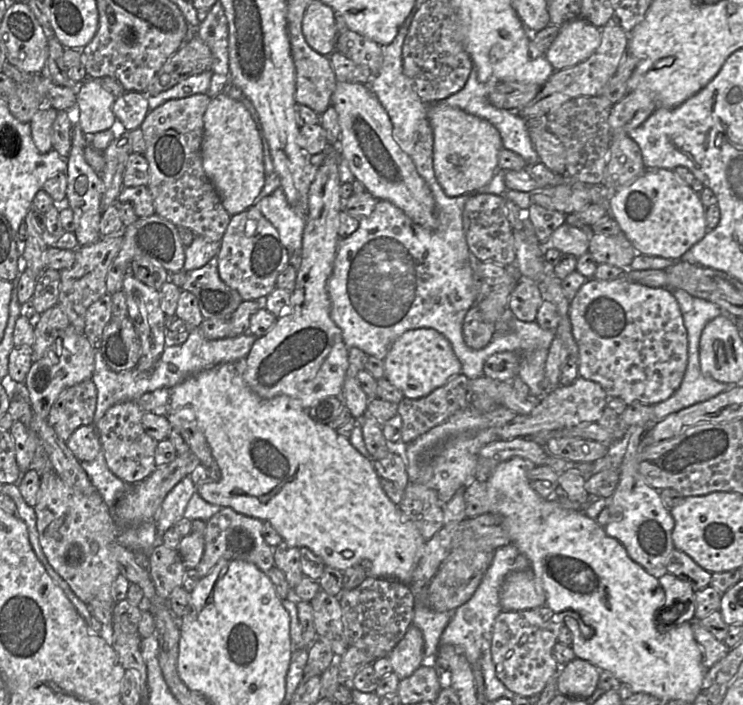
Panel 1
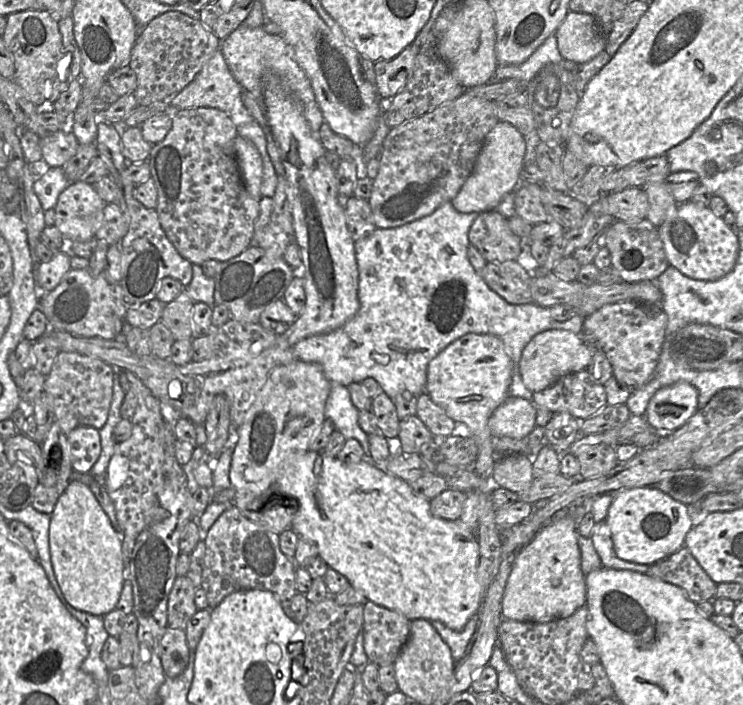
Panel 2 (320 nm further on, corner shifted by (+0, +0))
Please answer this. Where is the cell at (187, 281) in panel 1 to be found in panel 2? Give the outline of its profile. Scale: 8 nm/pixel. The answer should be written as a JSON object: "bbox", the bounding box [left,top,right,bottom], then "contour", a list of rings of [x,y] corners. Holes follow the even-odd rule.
{"bbox":[214,245,295,323],"contour":[[[250,245],[238,256],[222,262],[220,271],[214,278],[215,305],[225,306],[233,320],[258,323],[262,312],[273,302],[283,298],[293,277],[295,271],[283,257],[270,257],[262,248]]]}

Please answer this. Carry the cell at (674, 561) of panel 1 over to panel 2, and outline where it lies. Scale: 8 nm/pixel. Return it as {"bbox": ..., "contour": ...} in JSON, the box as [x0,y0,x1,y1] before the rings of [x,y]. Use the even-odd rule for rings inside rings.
{"bbox":[646,546,717,604],"contour":[[[684,546],[667,558],[650,565],[646,574],[680,587],[696,604],[715,599],[717,584]]]}

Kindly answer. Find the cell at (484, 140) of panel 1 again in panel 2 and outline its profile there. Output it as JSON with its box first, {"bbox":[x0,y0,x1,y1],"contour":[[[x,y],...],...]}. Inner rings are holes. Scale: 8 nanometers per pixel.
{"bbox":[450,121,525,214],"contour":[[[498,121],[486,135],[471,174],[465,180],[457,195],[450,201],[453,207],[461,213],[477,212],[481,214],[494,210],[509,192],[522,185],[520,178],[524,167],[525,148],[524,136],[510,123]]]}

